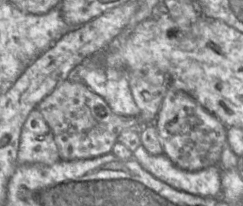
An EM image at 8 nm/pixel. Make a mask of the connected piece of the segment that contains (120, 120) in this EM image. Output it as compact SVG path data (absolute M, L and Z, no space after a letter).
M71 78L58 84L36 109L49 125L62 160L92 159L109 154L122 131L141 130L147 125L138 116L117 115L100 95Z

